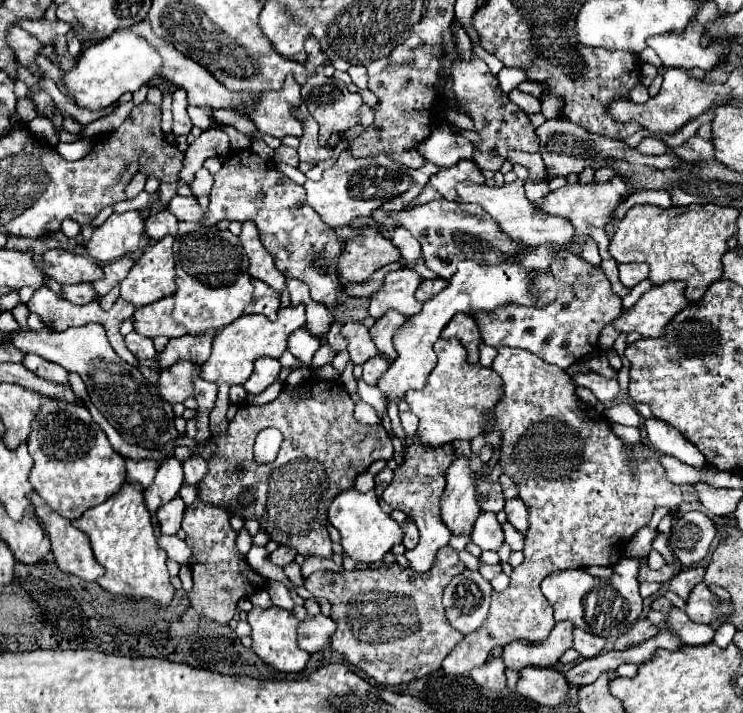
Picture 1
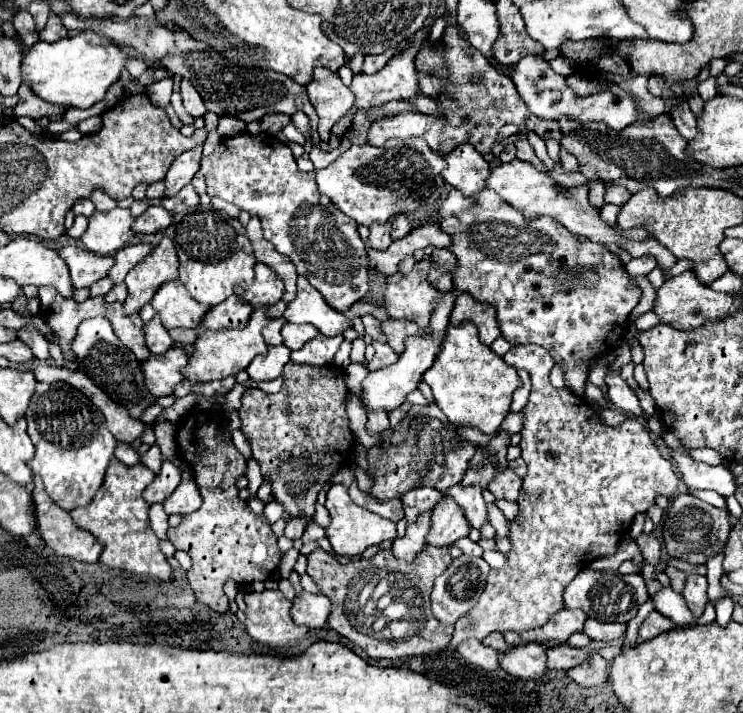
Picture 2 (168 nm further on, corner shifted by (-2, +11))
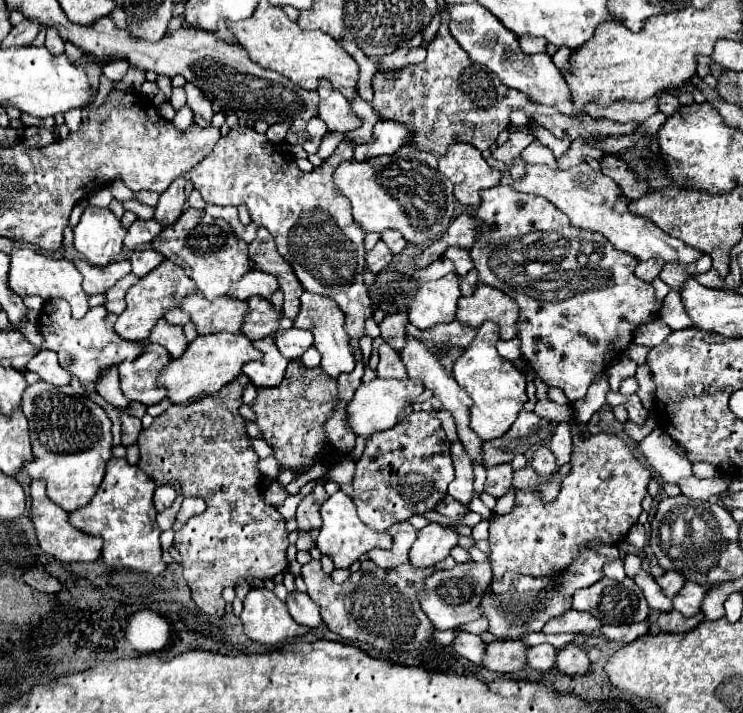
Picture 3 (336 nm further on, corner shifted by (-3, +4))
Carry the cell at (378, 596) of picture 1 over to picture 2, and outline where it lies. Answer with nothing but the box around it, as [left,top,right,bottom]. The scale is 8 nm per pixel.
[306,546,454,660]

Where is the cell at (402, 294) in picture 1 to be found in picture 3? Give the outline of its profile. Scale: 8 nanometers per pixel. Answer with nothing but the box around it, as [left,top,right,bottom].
[407,273,461,329]

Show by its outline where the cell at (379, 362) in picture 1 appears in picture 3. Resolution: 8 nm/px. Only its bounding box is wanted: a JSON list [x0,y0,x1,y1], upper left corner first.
[377,343,407,379]

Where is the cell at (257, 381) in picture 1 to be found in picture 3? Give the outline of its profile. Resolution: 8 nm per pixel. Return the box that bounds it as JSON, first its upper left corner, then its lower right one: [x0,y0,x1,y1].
[243,337,289,387]

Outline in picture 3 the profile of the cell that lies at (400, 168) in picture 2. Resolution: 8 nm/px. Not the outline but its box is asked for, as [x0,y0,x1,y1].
[333,145,453,245]

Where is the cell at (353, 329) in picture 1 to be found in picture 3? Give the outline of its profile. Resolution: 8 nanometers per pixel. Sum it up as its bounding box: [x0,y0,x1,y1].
[381,313,407,349]

